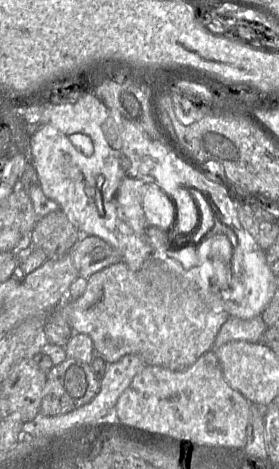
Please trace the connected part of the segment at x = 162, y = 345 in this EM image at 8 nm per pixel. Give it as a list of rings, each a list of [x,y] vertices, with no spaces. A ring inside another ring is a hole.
[[[122,260],[90,276],[83,295],[75,301],[66,300],[66,302],[62,304],[62,316],[70,323],[74,333],[84,333],[91,338],[95,349],[95,355],[101,356],[107,363],[116,362],[128,354],[135,354],[140,356],[146,365],[161,366],[173,371],[186,370],[194,364],[200,356],[211,350],[221,326],[229,318],[228,313],[224,310],[224,304],[219,295],[216,295],[214,292],[203,292],[198,285],[173,273],[161,262],[145,261],[139,271],[133,271]],[[194,285],[199,288],[199,292],[194,290]]]

